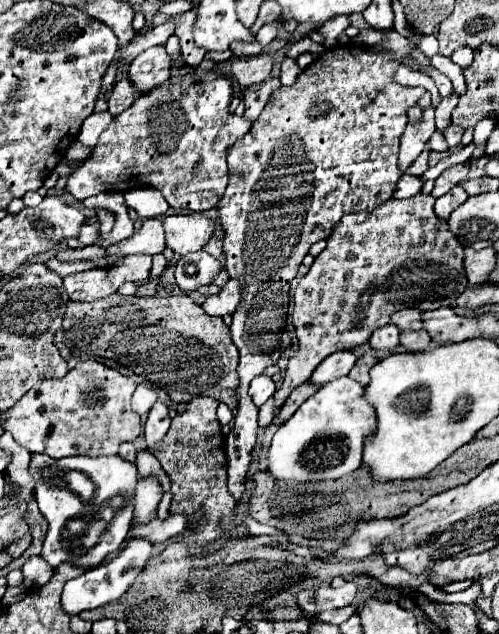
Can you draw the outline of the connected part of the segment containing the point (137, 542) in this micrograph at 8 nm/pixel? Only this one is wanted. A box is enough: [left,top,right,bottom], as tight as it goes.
[61,537,155,615]

